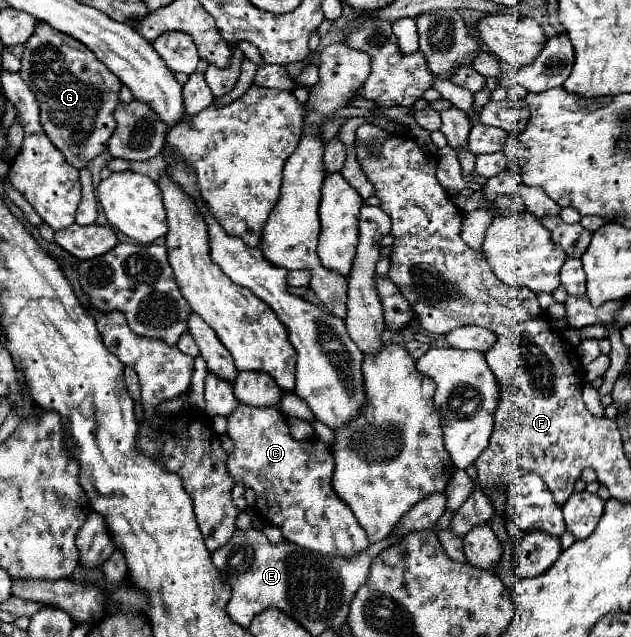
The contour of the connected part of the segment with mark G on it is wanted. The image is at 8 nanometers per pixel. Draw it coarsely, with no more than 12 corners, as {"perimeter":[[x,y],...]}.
{"perimeter":[[39,23],[21,77],[79,171],[115,131],[119,77]]}

